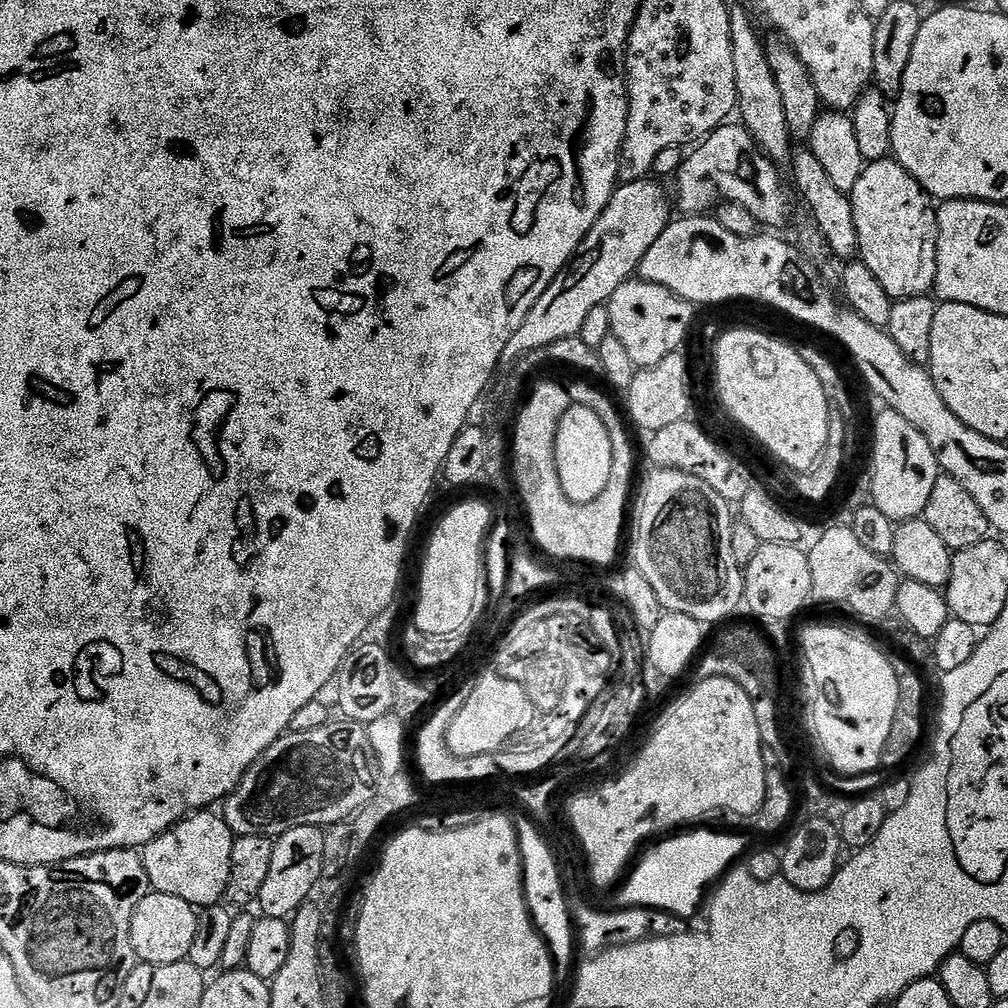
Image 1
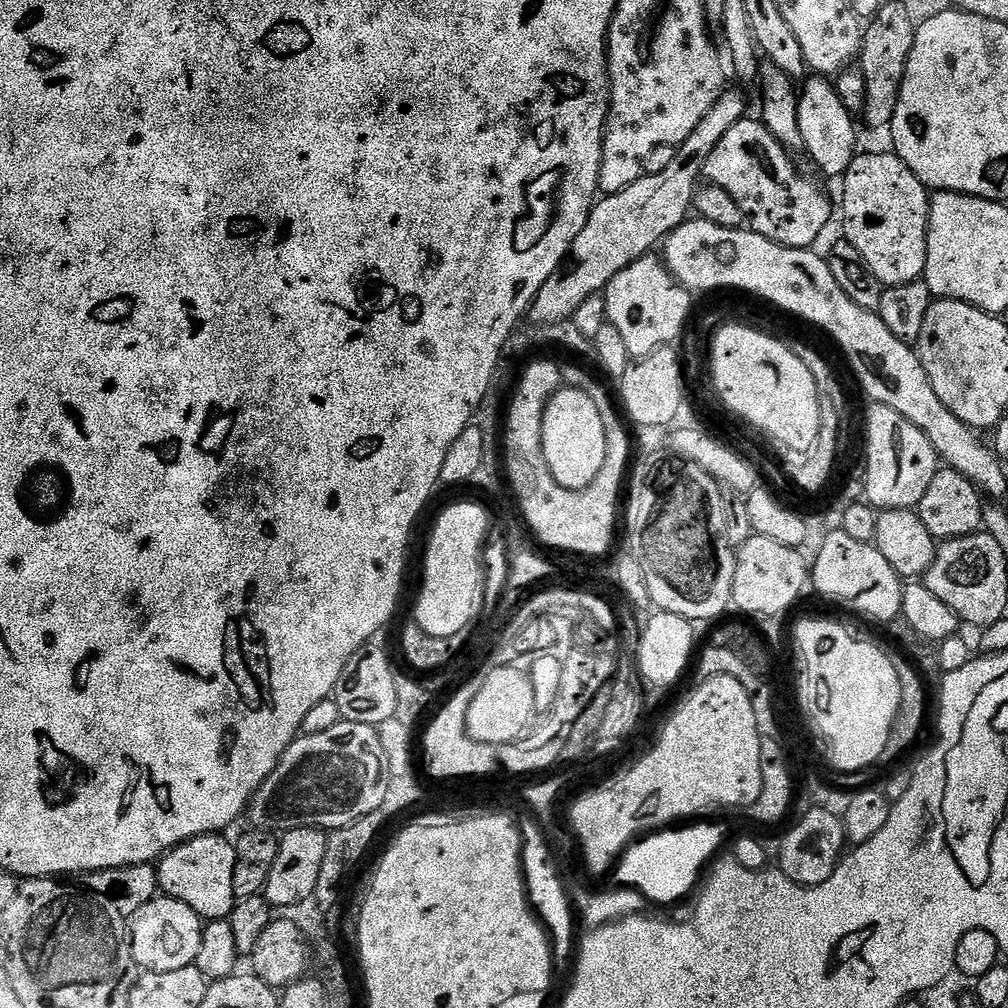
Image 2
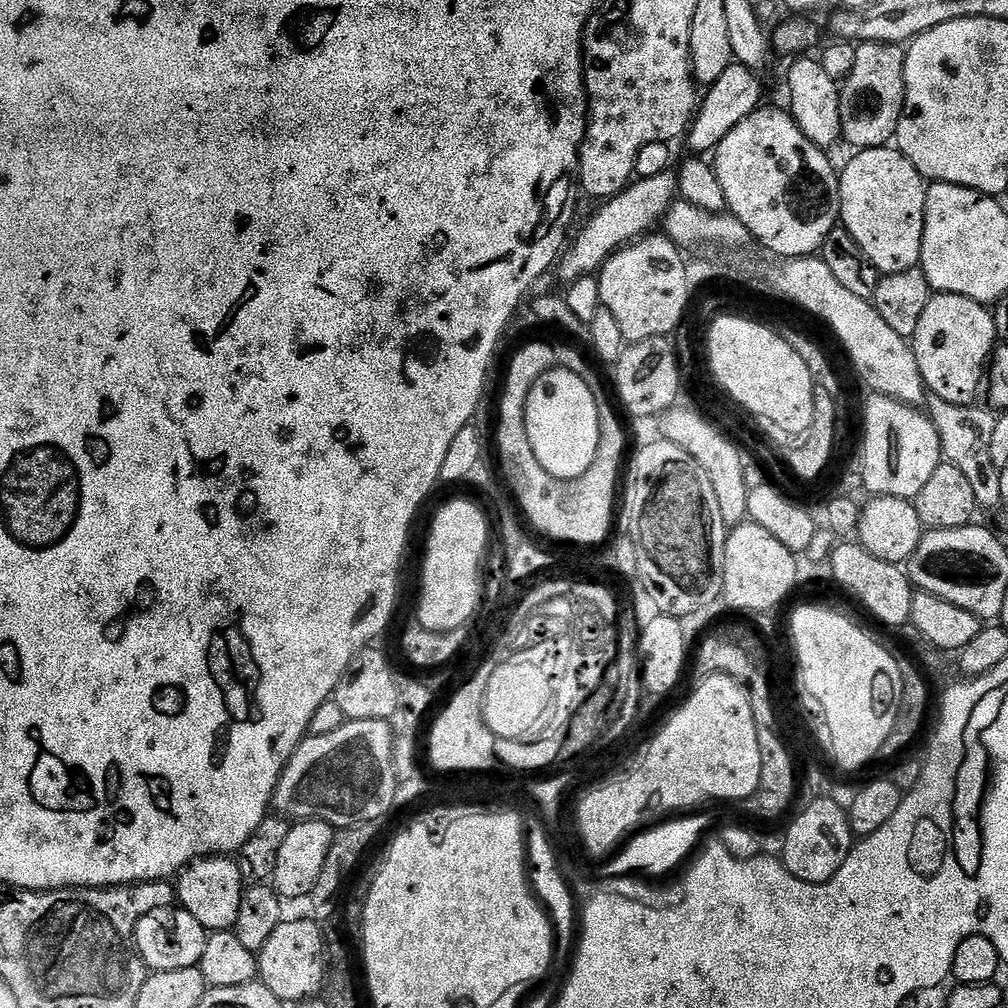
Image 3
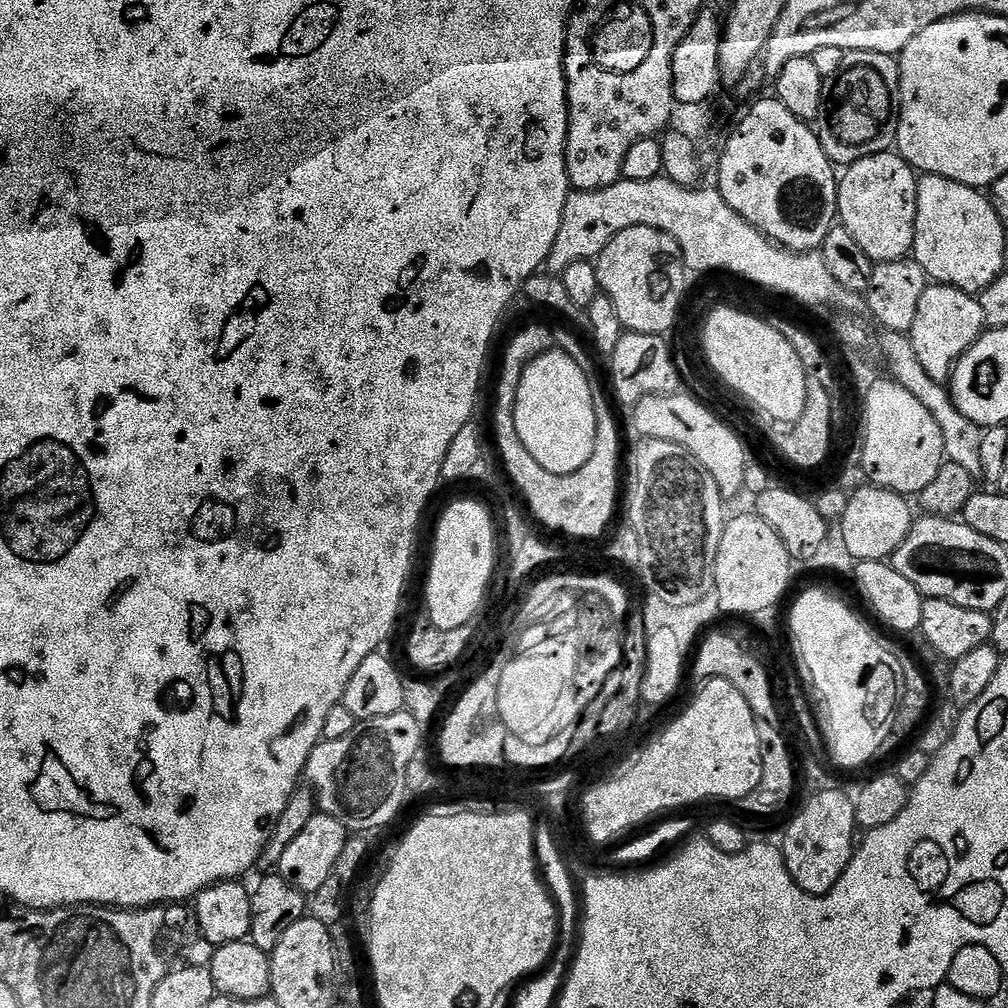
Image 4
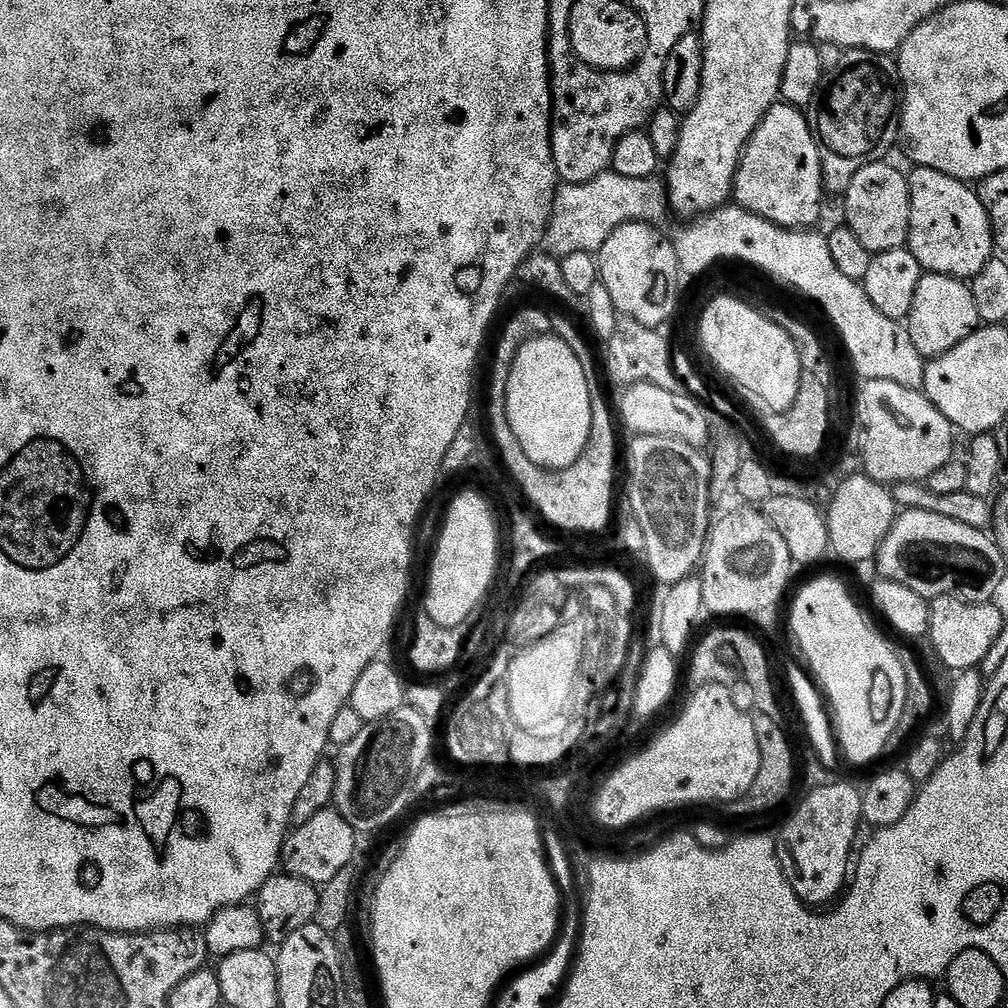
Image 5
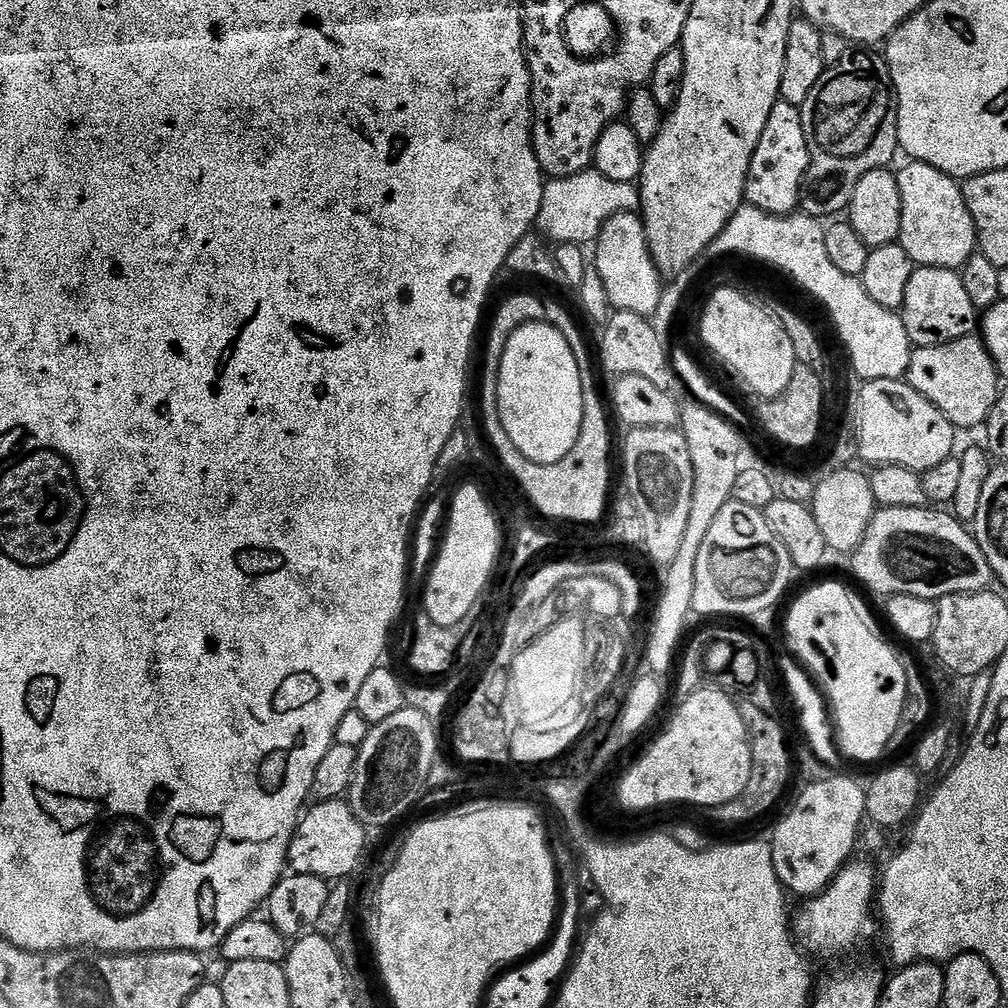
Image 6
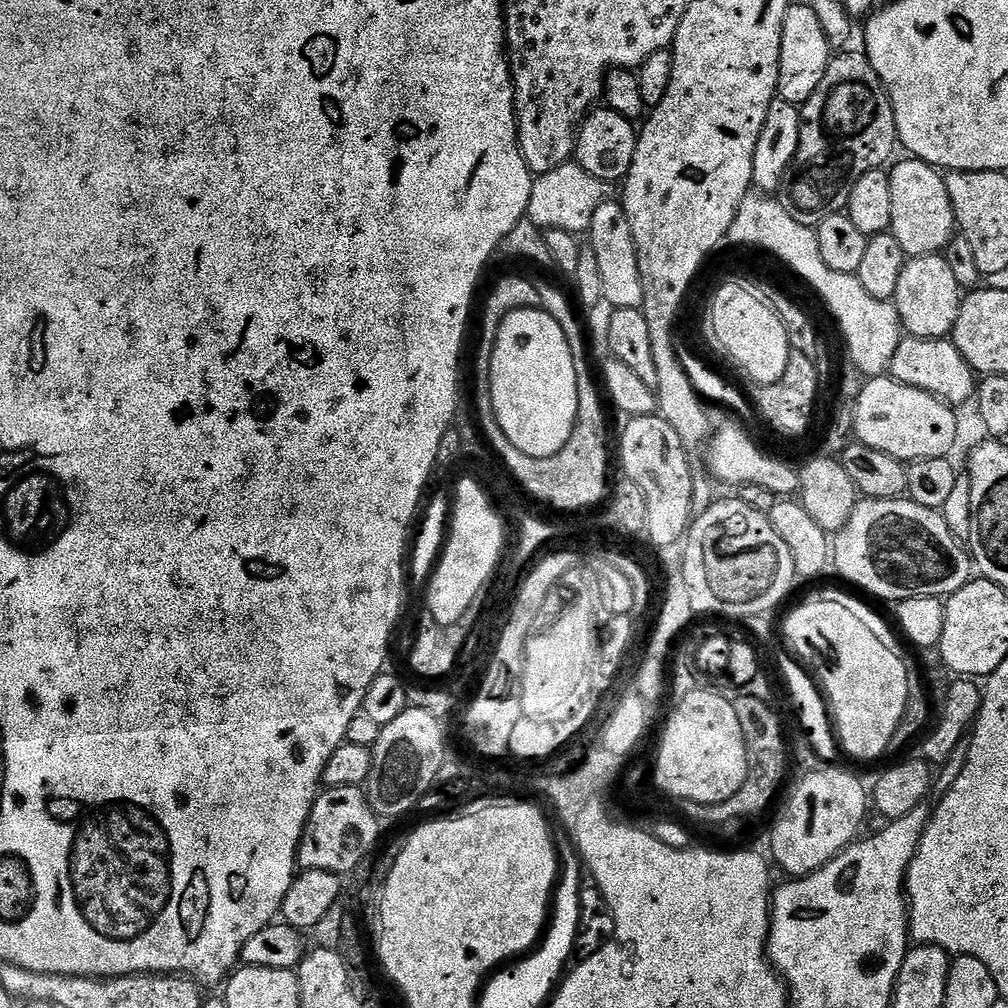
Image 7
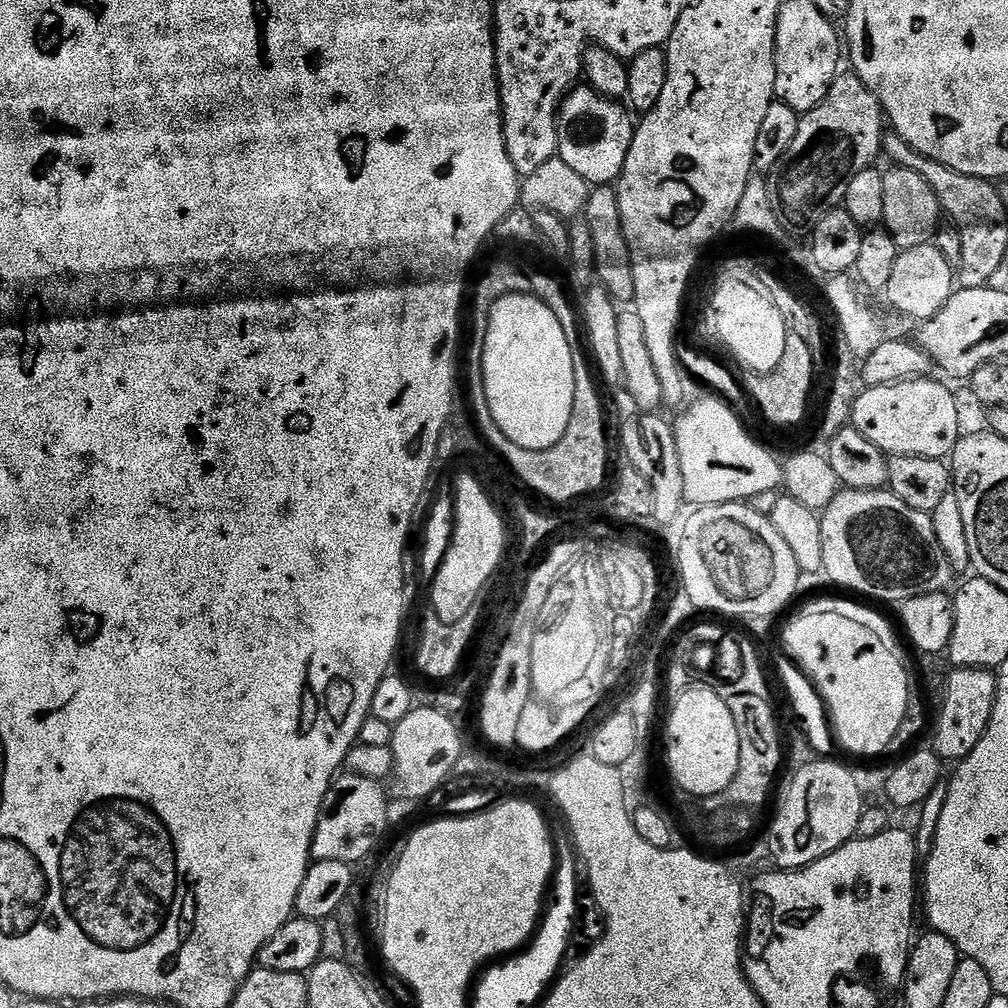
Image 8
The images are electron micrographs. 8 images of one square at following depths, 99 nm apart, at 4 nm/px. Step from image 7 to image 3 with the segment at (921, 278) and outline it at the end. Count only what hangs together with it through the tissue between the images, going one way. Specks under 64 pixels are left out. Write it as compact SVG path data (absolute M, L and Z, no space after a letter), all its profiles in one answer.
M941 292L933 294L930 302L926 302L926 310L922 310L918 330L910 338L910 343L925 389L946 402L971 405L980 383L981 388L985 383L986 369L998 341L994 318L985 305L958 294Z

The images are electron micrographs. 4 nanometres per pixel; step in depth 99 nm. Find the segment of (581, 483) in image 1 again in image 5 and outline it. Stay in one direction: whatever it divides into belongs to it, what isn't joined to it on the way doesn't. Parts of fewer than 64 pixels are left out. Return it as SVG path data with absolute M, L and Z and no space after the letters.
M555 334L527 340L512 363L506 386L506 414L518 446L539 468L568 468L586 450L592 433L592 399L582 362Z

